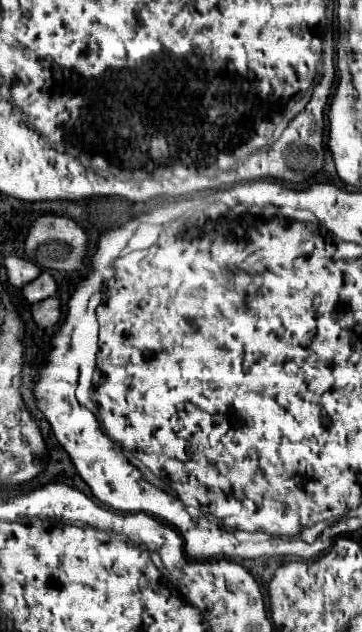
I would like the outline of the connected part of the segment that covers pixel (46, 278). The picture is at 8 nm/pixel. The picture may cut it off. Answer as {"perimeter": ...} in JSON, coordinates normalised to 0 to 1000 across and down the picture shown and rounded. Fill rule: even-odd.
{"perimeter":[[[116,430],[94,446],[72,449],[72,453],[61,456],[61,465],[66,465],[66,472],[72,472],[83,481],[110,478],[110,475],[122,475],[122,472],[138,472],[138,468],[149,468],[155,462],[160,462],[160,449],[155,449],[155,443],[149,443],[149,437],[144,437],[138,430]]]}

